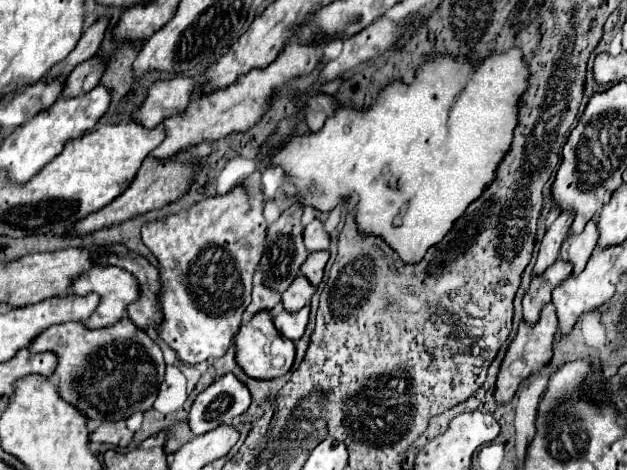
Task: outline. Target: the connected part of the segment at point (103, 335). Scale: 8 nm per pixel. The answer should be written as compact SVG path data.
M128 317L102 329L86 329L80 323L62 323L44 329L40 337L34 337L28 349L30 353L52 351L58 355L54 373L60 377L58 393L64 401L76 405L90 421L96 421L98 417L104 421L120 421L138 411L148 411L164 379L162 351L140 337L142 331Z

